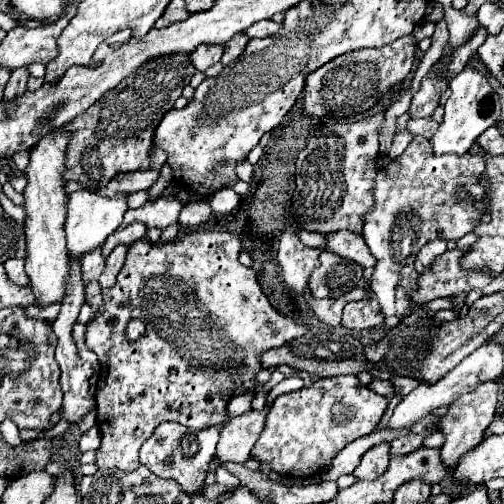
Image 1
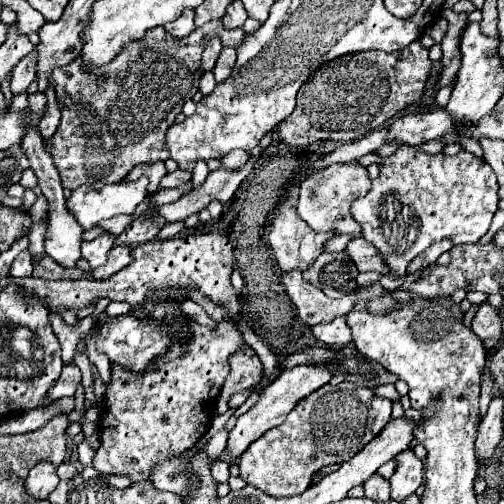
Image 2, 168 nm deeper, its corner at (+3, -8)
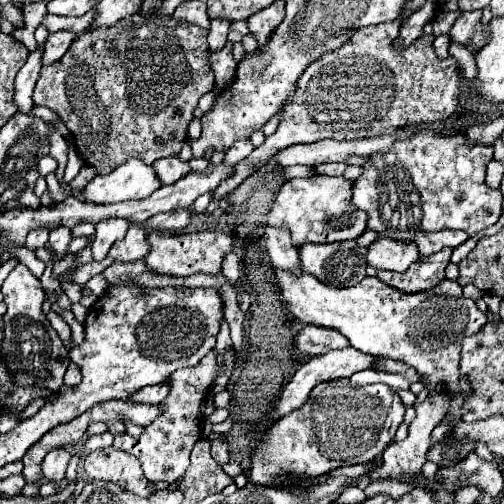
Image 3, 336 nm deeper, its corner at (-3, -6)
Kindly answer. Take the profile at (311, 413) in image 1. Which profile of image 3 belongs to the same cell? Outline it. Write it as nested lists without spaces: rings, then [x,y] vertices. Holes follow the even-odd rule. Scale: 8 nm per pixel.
[[[348,378],[330,380],[314,386],[310,398],[304,406],[280,418],[272,428],[264,434],[262,444],[252,454],[250,482],[262,486],[280,486],[290,478],[316,478],[328,474],[334,468],[350,466],[350,464],[366,464],[378,458],[386,446],[394,440],[398,426],[404,420],[404,404],[400,396],[386,384],[370,384],[370,386],[350,386]]]

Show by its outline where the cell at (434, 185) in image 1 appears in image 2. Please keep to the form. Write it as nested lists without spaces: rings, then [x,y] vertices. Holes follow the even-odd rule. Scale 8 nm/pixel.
[[[400,146],[380,164],[380,176],[372,180],[370,192],[352,202],[352,216],[362,226],[362,236],[374,248],[378,248],[390,272],[404,276],[410,260],[438,240],[448,238],[454,242],[454,246],[478,242],[490,228],[492,216],[498,210],[498,200],[498,182],[484,158],[478,158],[470,152],[460,152],[456,156],[430,156],[414,146]]]

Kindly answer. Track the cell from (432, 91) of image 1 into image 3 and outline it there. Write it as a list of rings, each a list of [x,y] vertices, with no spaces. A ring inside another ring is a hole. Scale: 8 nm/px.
[[[472,10],[472,12],[462,12],[462,18],[452,26],[450,30],[450,40],[464,44],[468,50],[480,50],[484,46],[484,32],[488,30],[486,24],[480,22],[482,10]]]

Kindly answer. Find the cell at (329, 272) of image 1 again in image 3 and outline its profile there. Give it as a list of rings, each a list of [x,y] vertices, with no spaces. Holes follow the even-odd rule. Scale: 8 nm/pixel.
[[[346,240],[346,242],[330,242],[330,244],[304,244],[298,248],[300,250],[300,262],[302,270],[316,276],[320,282],[328,286],[354,286],[366,276],[366,248],[358,246],[356,240]]]

